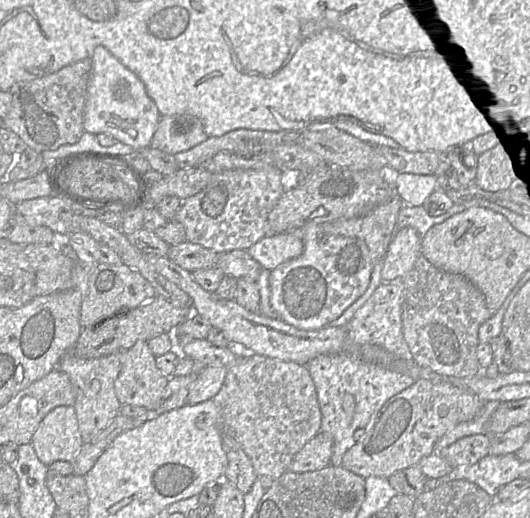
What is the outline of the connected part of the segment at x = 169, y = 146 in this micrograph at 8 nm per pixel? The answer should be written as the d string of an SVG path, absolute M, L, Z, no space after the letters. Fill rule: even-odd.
M193 115L161 116L149 147L175 155L201 144L208 138L201 120Z

